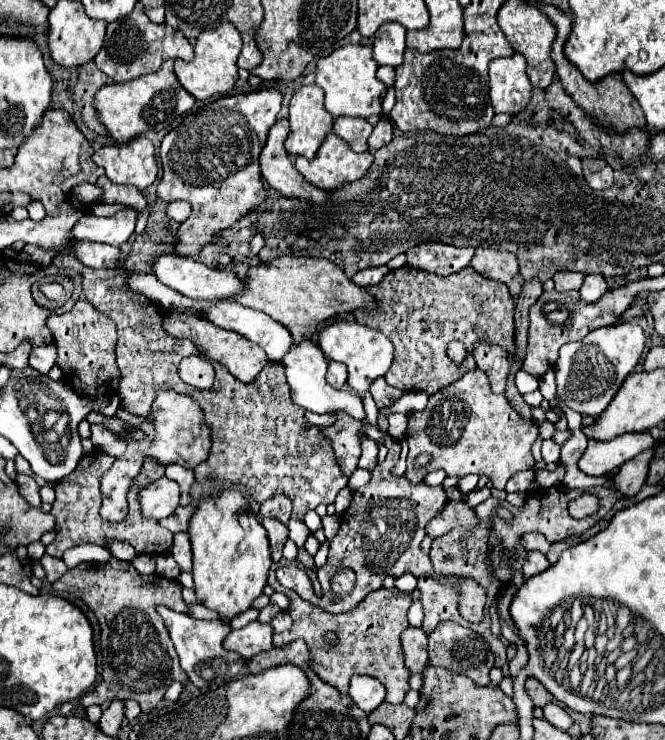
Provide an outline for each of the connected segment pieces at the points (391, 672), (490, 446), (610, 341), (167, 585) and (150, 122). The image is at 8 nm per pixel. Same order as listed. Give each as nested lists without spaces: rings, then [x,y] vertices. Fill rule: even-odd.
[[[280,562],[272,564],[268,584],[276,592],[282,592],[290,598],[292,606],[288,612],[294,620],[294,626],[290,632],[274,634],[274,646],[284,646],[296,638],[302,638],[310,650],[310,668],[324,682],[336,686],[340,690],[340,694],[348,694],[348,684],[354,674],[368,674],[368,676],[378,678],[386,686],[386,702],[392,702],[392,704],[404,702],[404,696],[410,690],[410,684],[408,684],[410,672],[408,672],[408,668],[404,668],[404,652],[400,648],[400,634],[410,626],[408,618],[406,618],[406,610],[412,604],[411,595],[400,592],[396,588],[392,588],[392,590],[380,588],[380,590],[368,594],[356,608],[342,612],[342,614],[328,614],[320,606],[300,600],[300,596],[296,596],[296,592],[288,592],[288,588],[284,588],[276,580],[278,568],[280,568]],[[392,596],[394,596],[394,608],[392,608]],[[328,630],[338,634],[338,638],[340,638],[338,648],[332,648],[332,650],[316,648],[316,640],[322,640],[322,634]]]
[[[466,372],[458,382],[432,394],[424,410],[408,416],[406,478],[422,482],[428,472],[442,468],[448,476],[486,474],[494,488],[504,490],[514,474],[532,470],[536,464],[530,452],[536,438],[538,426],[532,420],[522,418],[504,394],[494,394],[484,372]],[[420,454],[430,456],[430,462],[424,468],[416,468],[416,458]]]
[[[622,322],[614,326],[604,326],[600,330],[590,332],[584,340],[570,342],[560,348],[560,358],[554,364],[556,372],[556,386],[558,392],[556,396],[572,410],[584,414],[584,416],[598,416],[600,412],[606,410],[618,388],[622,386],[624,378],[634,370],[638,364],[642,350],[646,344],[644,330],[636,322]],[[596,348],[606,356],[596,358]],[[594,356],[594,358],[592,358]]]
[[[110,560],[110,562],[82,562],[76,568],[68,570],[64,576],[60,576],[54,584],[54,590],[58,592],[68,592],[76,598],[82,598],[96,614],[98,622],[100,622],[100,630],[102,630],[102,638],[100,638],[100,652],[102,652],[102,682],[96,686],[96,690],[92,694],[84,694],[82,696],[82,706],[88,708],[92,704],[102,704],[104,700],[114,700],[114,698],[130,698],[136,700],[142,708],[144,714],[148,714],[164,696],[164,692],[168,690],[168,686],[172,682],[180,682],[182,686],[188,684],[188,676],[186,672],[180,668],[178,664],[178,656],[174,656],[174,646],[172,640],[168,636],[166,626],[160,620],[160,614],[156,612],[156,606],[168,606],[172,610],[185,613],[187,604],[184,602],[182,594],[182,586],[176,580],[168,580],[164,576],[158,574],[150,574],[150,576],[142,576],[136,572],[136,568],[130,562],[122,562],[122,560]]]
[[[166,60],[158,72],[140,76],[136,80],[106,84],[96,94],[96,110],[100,114],[100,120],[118,142],[130,142],[138,134],[150,130],[152,132],[170,130],[176,118],[180,120],[186,114],[190,114],[194,104],[196,98],[178,84],[178,78],[174,74],[174,60]]]

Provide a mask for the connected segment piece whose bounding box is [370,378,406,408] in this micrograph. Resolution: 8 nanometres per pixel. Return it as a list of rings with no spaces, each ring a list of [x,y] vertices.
[[[384,378],[376,380],[376,382],[372,384],[372,388],[370,388],[370,394],[372,394],[372,398],[374,398],[374,402],[376,402],[378,408],[388,406],[390,402],[398,400],[404,392],[406,392],[406,390],[400,390],[400,388],[396,388],[396,386],[390,386]]]

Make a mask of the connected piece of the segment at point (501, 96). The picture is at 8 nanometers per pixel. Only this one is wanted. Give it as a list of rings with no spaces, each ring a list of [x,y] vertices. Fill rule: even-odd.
[[[522,54],[496,58],[490,62],[490,98],[494,114],[518,116],[532,98],[532,84],[526,76],[526,60]]]

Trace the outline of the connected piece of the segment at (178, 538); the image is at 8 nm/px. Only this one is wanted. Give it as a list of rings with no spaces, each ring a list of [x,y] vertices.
[[[178,532],[178,534],[174,534],[172,556],[174,556],[176,564],[178,564],[182,570],[186,570],[186,572],[192,570],[192,544],[190,544],[188,532]]]

